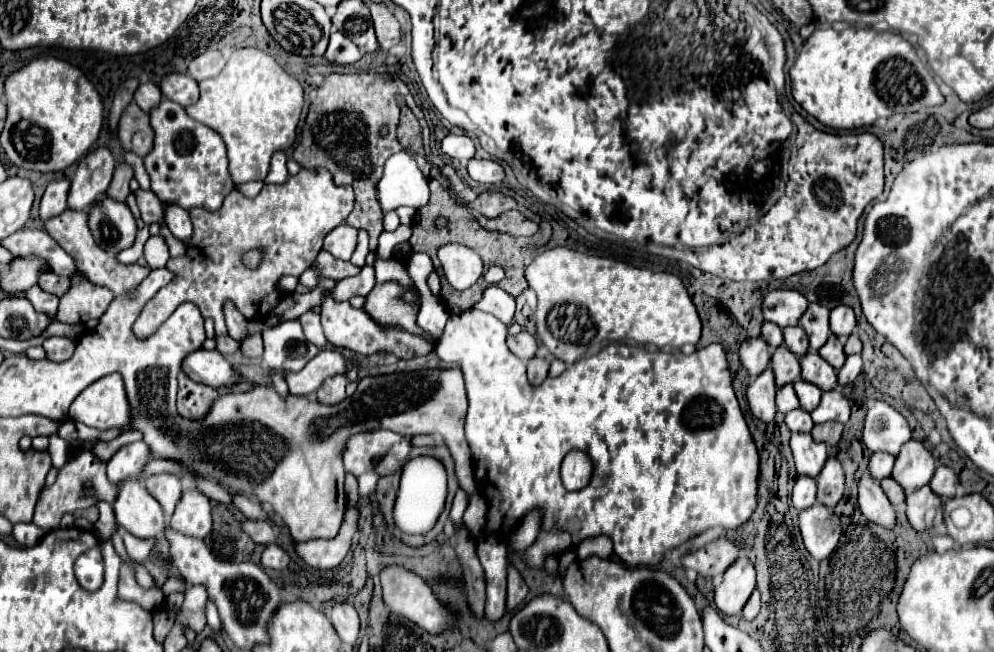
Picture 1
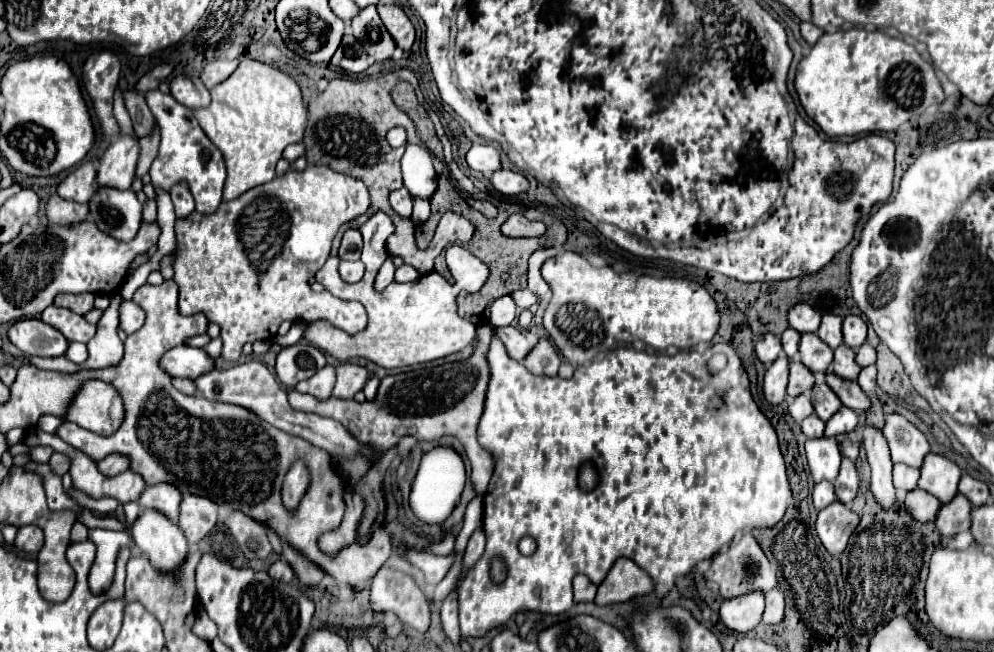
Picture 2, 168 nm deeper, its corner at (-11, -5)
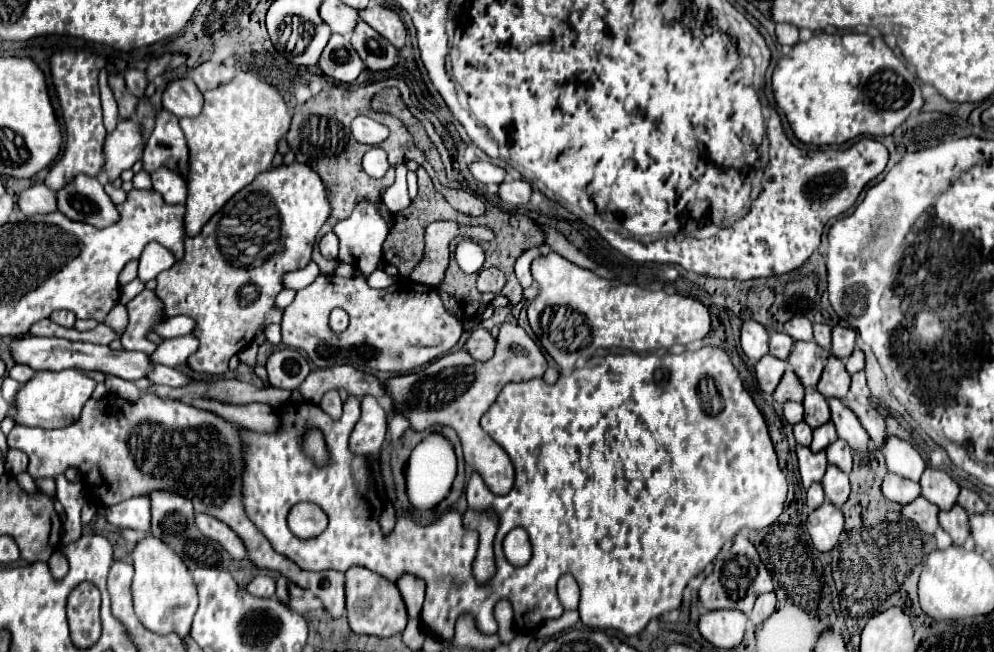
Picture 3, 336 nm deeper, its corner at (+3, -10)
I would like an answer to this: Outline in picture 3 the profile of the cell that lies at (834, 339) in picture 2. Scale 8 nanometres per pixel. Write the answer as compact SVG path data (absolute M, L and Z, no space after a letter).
M815 323L813 325L813 339L815 339L817 345L821 345L823 349L829 351L829 347L831 347L831 327Z

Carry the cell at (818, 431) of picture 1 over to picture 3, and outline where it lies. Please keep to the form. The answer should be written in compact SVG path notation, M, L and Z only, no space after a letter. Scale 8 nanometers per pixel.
M837 439L835 443L831 443L827 449L827 461L835 467L839 467L841 471L849 473L851 471L851 465L853 465L853 451L851 447L843 441L843 439Z

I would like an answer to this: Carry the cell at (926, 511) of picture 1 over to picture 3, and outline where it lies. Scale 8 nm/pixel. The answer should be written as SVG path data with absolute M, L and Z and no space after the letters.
M957 503L949 511L939 511L939 525L951 535L955 545L963 545L969 537L969 515Z

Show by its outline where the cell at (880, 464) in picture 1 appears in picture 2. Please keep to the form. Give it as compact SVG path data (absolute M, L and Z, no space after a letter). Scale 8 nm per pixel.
M903 464L893 466L893 484L901 494L915 490L917 482L919 482L919 476L921 474L915 468L909 468L909 466L903 466Z

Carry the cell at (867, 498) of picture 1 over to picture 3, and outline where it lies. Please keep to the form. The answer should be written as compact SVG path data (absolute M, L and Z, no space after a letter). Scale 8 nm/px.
M829 399L829 407L831 407L831 421L837 427L837 435L841 439L845 439L859 453L863 463L869 463L871 437L867 435L867 431L859 423L857 415L853 411L849 411L839 399Z

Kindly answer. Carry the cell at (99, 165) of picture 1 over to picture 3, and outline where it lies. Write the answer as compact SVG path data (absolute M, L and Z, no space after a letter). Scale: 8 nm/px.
M133 119L119 121L117 129L105 137L103 147L105 163L103 163L103 179L113 183L121 171L131 169L137 159L143 155L141 131Z

